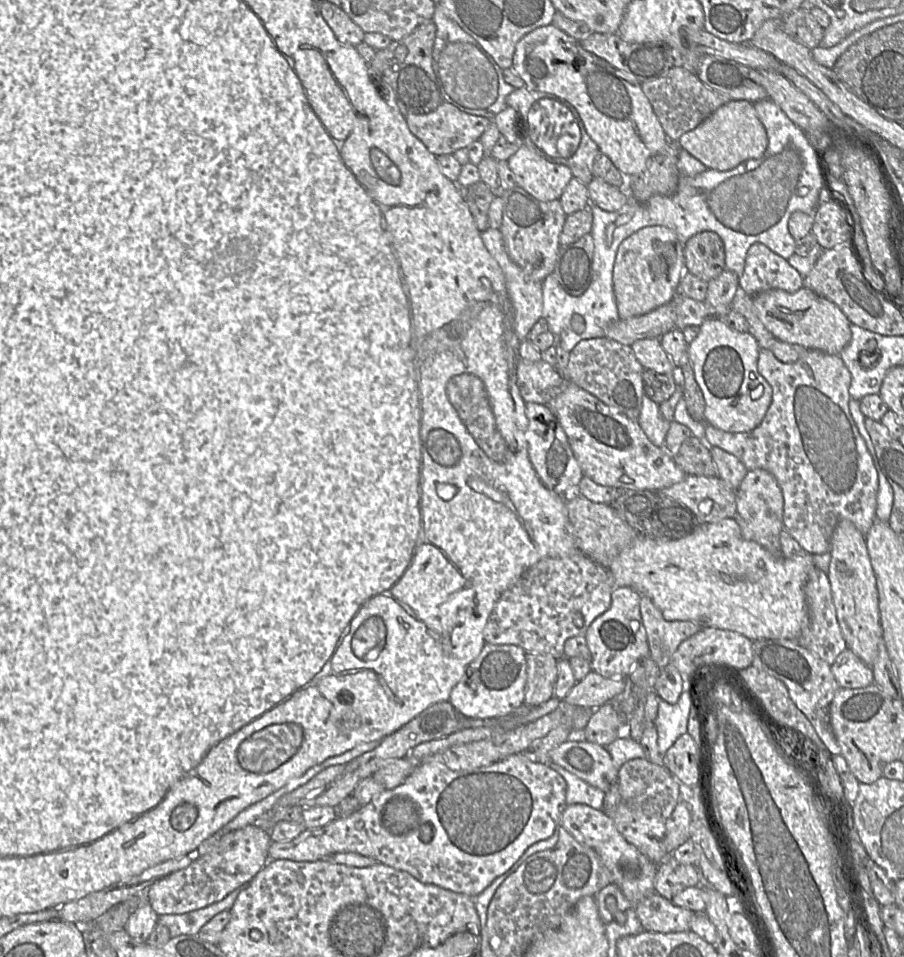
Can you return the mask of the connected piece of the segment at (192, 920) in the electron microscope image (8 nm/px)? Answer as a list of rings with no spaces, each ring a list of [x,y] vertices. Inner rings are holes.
[[[242,885],[229,893],[221,901],[206,907],[193,910],[184,914],[159,915],[158,924],[165,925],[170,932],[171,938],[180,935],[197,935],[200,929],[216,914],[230,910],[235,903],[239,893],[247,885]]]

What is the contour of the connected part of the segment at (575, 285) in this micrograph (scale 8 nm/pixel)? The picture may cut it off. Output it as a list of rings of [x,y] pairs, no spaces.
[[[585,234],[576,242],[561,246],[554,272],[560,286],[571,296],[582,295],[592,281],[594,240]]]

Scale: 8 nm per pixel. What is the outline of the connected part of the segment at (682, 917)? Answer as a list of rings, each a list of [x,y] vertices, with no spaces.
[[[656,892],[635,905],[634,909],[644,931],[658,933],[690,930],[690,922],[695,914]]]

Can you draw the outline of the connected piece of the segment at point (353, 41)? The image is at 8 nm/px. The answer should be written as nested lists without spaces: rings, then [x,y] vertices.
[[[321,1],[320,11],[339,42],[355,47],[364,40],[365,33],[340,6]]]

